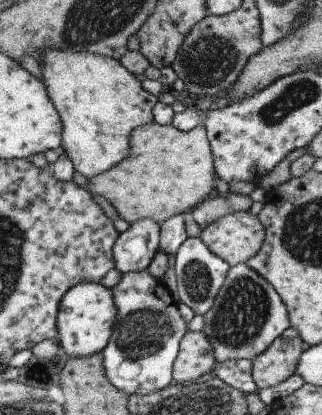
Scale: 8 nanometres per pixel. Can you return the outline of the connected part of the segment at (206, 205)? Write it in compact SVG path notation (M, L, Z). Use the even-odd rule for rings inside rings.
M229 191L225 196L220 196L216 193L204 199L192 210L191 215L200 228L205 229L222 217L250 210L252 204L254 204L254 201L249 195L235 194Z

